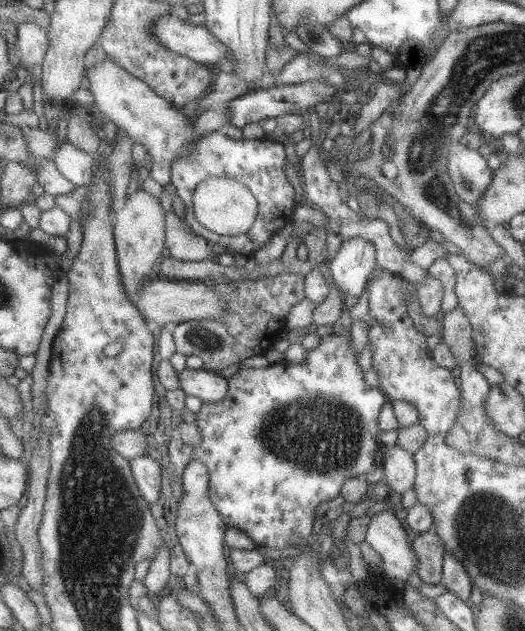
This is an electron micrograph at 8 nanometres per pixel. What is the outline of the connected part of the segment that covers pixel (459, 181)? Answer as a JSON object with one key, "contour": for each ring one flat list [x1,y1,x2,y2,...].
{"contour":[[454,141,449,146,448,178,454,189,454,194,466,204,474,205,484,194,492,180,492,172,478,151,460,145]]}

